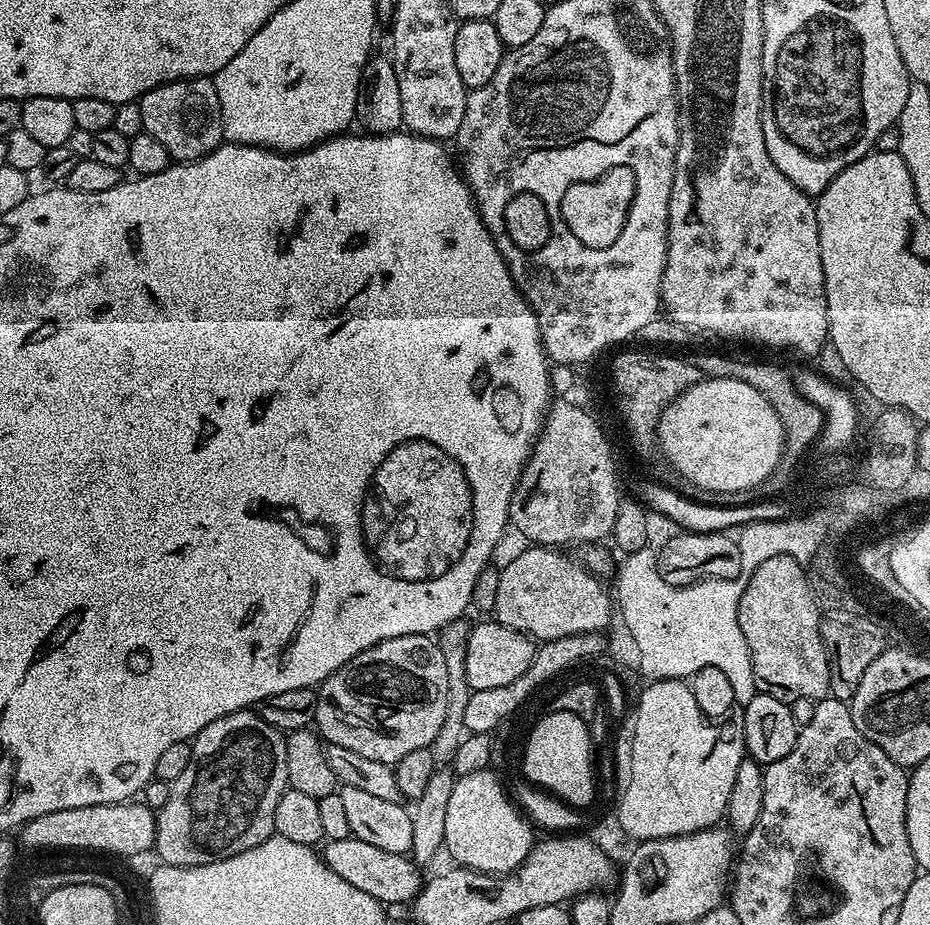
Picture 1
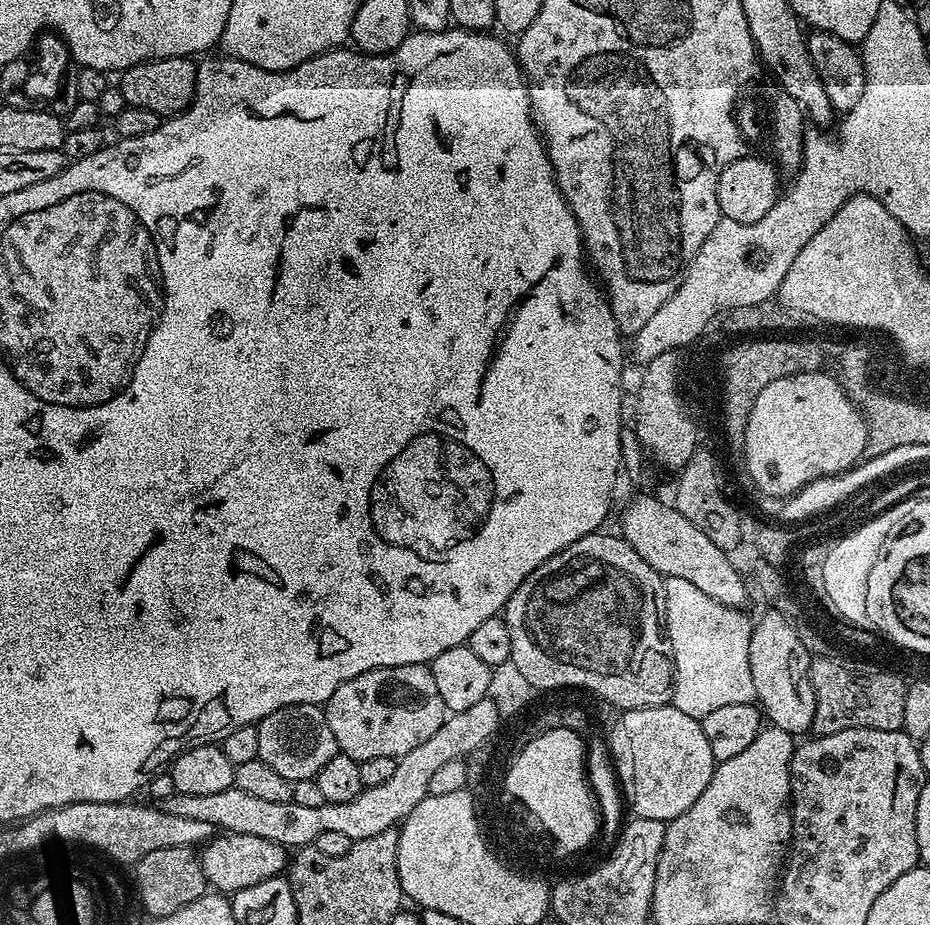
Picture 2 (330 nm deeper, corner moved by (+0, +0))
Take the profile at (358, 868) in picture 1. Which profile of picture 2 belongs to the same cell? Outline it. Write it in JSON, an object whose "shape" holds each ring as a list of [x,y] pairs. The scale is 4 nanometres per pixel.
{"shape":[[[227,831],[213,835],[212,839],[203,845],[199,857],[200,869],[203,870],[205,878],[220,894],[237,892],[246,886],[254,886],[254,882],[266,882],[266,878],[281,875],[290,863],[290,852],[287,847],[266,838],[254,837],[252,834]]]}

